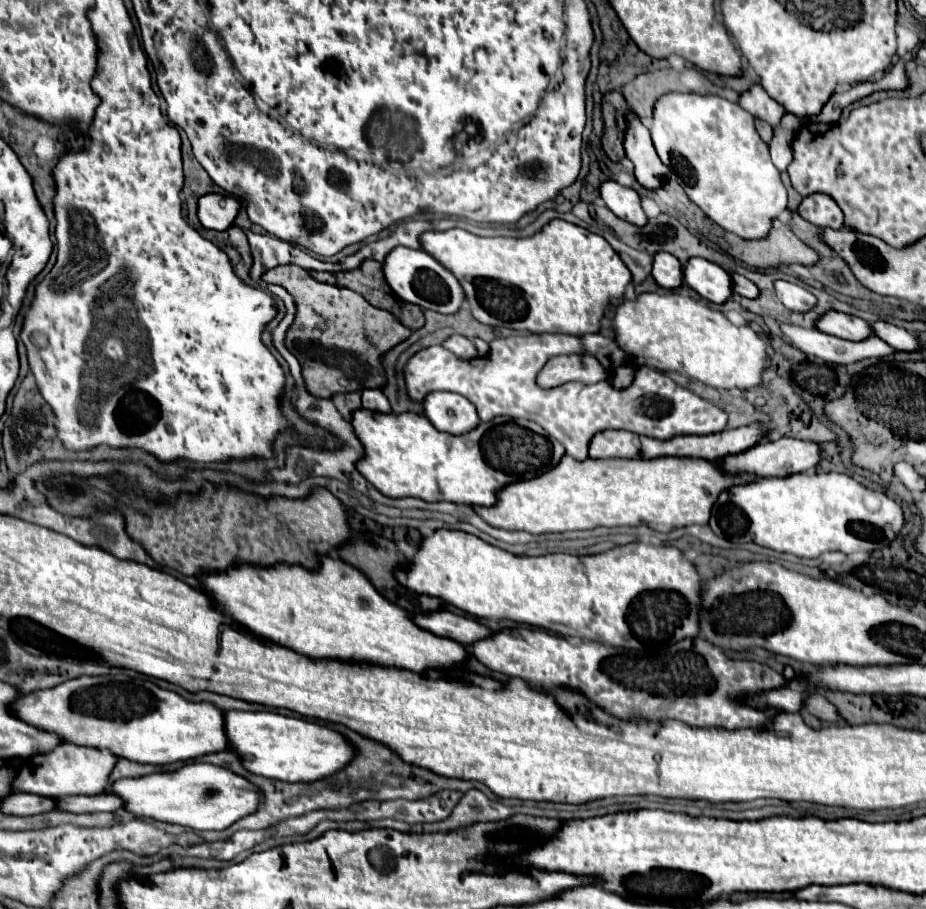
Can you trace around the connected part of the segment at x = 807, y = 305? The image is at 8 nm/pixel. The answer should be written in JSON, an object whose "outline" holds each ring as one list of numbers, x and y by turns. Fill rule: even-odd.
{"outline":[[776,281,776,295,778,299,790,309,790,311,810,311,816,305,816,297,806,291,804,287,796,285,796,283,788,283,788,281]]}

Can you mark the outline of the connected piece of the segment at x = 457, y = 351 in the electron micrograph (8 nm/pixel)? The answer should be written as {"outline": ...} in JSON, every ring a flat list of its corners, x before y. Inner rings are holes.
{"outline":[[452,335,452,337,448,337,442,345,444,345,448,351,452,351,456,357,460,357,460,359,472,359,472,357,476,357,476,347,474,347,474,343,468,341,466,337]]}

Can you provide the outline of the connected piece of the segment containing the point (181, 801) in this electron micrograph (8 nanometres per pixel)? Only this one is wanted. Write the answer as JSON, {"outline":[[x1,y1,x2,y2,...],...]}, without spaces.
{"outline":[[188,763,178,771,152,773,136,779,118,779,106,787,122,799,122,807,134,817,180,825,194,831,222,831,256,809,256,789,244,777,210,763]]}

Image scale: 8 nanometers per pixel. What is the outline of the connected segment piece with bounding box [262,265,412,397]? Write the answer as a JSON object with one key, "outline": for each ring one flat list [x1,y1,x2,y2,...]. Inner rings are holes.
{"outline":[[284,265,270,269,268,273,264,273,262,279,266,283,286,287,286,291,296,301,296,321,288,331,288,349,298,357,304,369,306,385,308,389,312,389,312,393,316,393,316,397,330,397,340,391,346,393,346,391,386,387,382,357,394,345,406,341,412,335,412,329,396,321,392,313,372,307,366,299,362,299,362,295,350,289,334,287,312,279,310,273,298,265],[362,303,364,303,364,335,362,335]]}

